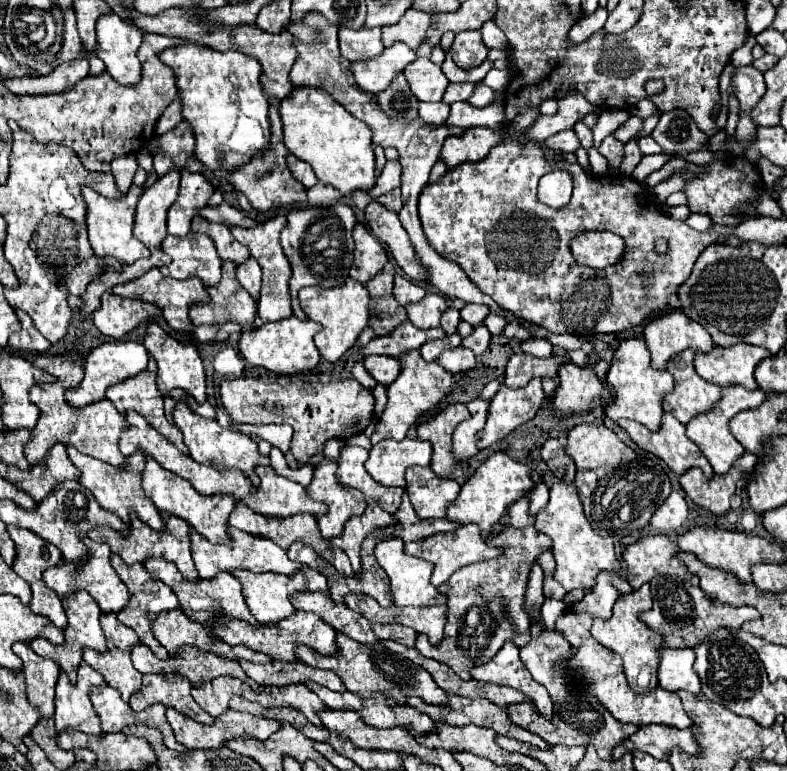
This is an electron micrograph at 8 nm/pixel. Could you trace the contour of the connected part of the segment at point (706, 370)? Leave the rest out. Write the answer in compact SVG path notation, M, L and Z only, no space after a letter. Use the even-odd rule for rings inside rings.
M735 343L731 347L715 345L709 353L695 353L693 365L699 377L719 387L739 383L745 389L757 389L755 367L769 355L767 349L747 343Z

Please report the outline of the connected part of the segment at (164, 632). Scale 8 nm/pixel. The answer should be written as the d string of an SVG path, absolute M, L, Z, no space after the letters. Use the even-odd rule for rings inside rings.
M175 607L167 613L159 613L159 617L153 621L153 635L155 639L173 655L175 651L179 651L183 645L195 645L199 649L205 651L213 651L225 659L247 659L253 663L269 663L271 657L267 657L265 653L259 653L255 649L237 645L231 647L225 641L217 639L215 635L211 635L203 623L187 617L183 613L181 607Z

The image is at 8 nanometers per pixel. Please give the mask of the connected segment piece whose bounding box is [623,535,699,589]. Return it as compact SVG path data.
M649 535L625 547L623 559L627 563L627 581L633 589L649 583L653 577L679 577L699 585L699 577L689 573L685 563L677 559L677 545L667 535Z

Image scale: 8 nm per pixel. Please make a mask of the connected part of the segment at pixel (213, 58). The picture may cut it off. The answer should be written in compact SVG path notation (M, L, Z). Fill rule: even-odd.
M183 43L183 45L175 45L175 47L169 47L165 51L159 53L159 59L169 65L175 73L175 85L177 85L177 97L181 101L181 109L183 109L183 121L187 121L193 129L193 135L195 135L195 157L209 169L235 169L235 167L241 167L241 165L247 165L249 159L257 153L257 151L263 151L263 147L267 147L269 143L269 117L267 117L267 109L269 109L269 101L263 93L263 87L259 83L259 75L261 75L261 65L257 63L257 59L241 53L241 51L217 51L217 49L211 49L211 47L205 47L205 45L195 45L195 43Z

